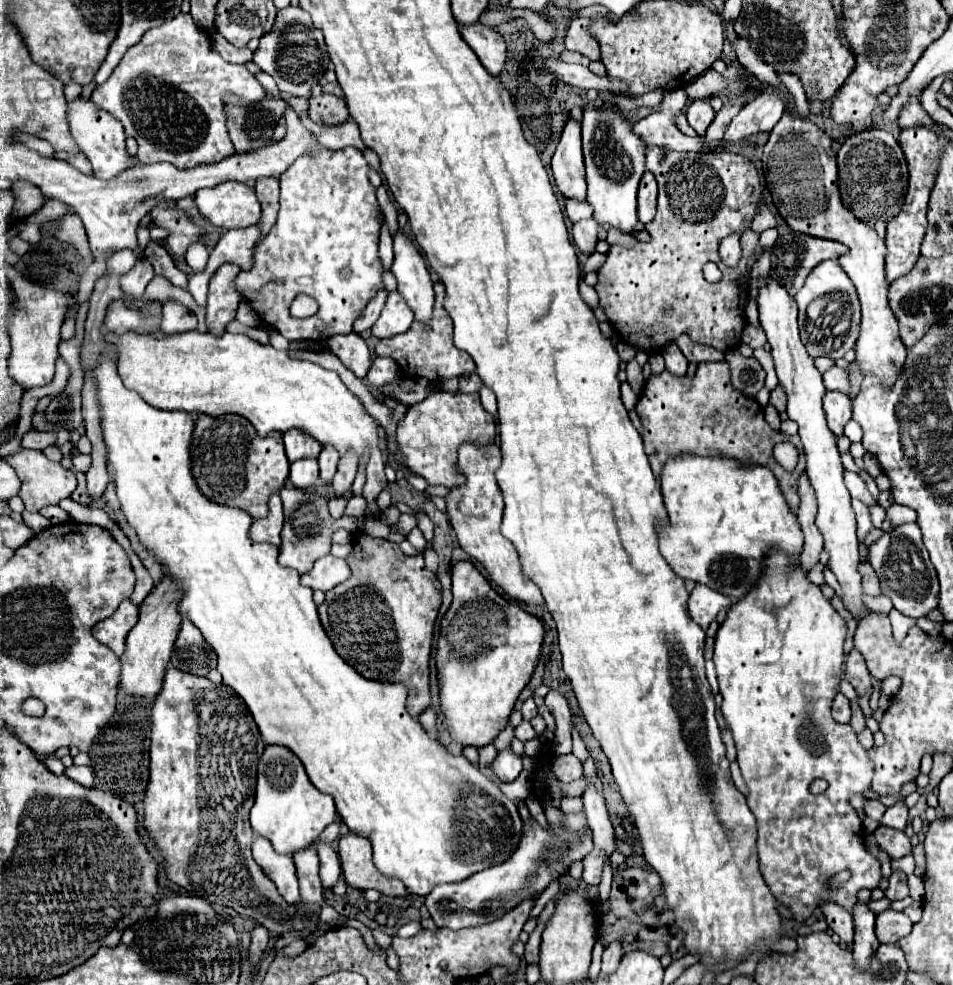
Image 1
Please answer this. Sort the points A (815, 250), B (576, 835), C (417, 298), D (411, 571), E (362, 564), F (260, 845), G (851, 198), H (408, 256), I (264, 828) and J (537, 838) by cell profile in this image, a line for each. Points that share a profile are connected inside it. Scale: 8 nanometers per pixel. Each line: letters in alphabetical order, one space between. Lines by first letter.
A
B J
C H
D E
F
G
I

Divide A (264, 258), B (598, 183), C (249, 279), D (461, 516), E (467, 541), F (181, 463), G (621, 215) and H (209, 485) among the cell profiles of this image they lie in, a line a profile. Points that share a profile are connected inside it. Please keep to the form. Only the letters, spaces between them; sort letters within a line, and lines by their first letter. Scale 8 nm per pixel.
A C
B G
D E
F
H

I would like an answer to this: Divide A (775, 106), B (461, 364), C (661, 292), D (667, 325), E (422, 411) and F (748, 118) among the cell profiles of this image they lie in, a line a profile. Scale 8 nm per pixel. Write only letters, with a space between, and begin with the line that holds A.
A F
B
C D
E

